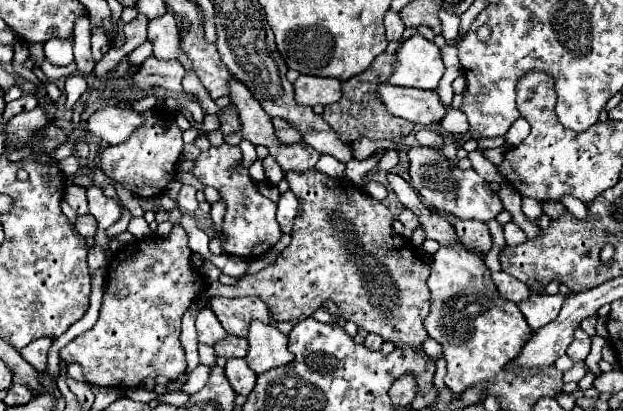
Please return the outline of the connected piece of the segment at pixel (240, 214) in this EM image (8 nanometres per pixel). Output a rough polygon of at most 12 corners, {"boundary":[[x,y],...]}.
{"boundary":[[210,147],[192,173],[226,201],[224,251],[244,259],[282,237],[240,147]]}

